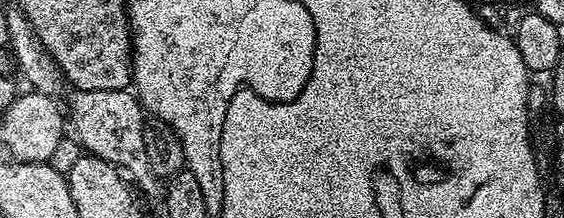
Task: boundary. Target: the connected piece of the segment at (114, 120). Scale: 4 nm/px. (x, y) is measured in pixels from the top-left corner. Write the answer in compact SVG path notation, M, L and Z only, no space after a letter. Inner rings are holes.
M130 90L126 91L75 91L75 108L69 111L69 127L80 144L91 143L90 150L102 152L102 147L111 146L115 155L126 151L142 152L145 147L145 112L142 103Z

